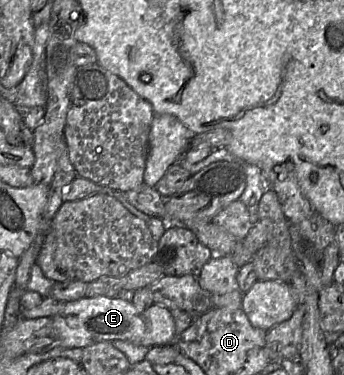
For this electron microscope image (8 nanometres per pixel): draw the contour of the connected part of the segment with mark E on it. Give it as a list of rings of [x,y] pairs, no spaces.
[[[96,296],[69,301],[64,309],[53,316],[52,319],[57,334],[56,345],[65,348],[84,348],[101,341],[113,340],[126,340],[133,344],[151,348],[170,344],[176,338],[175,323],[169,308],[153,303],[145,311],[139,312],[129,300],[119,297]]]

